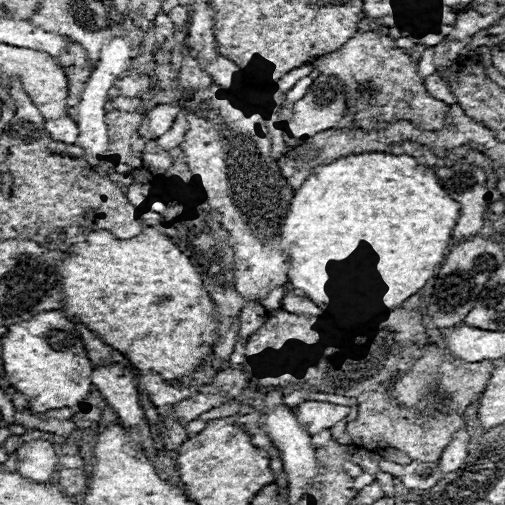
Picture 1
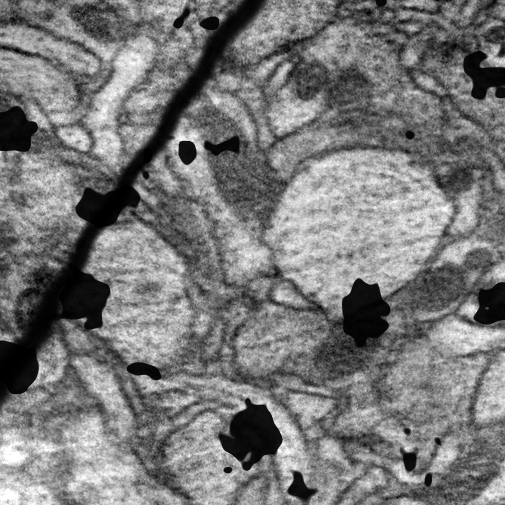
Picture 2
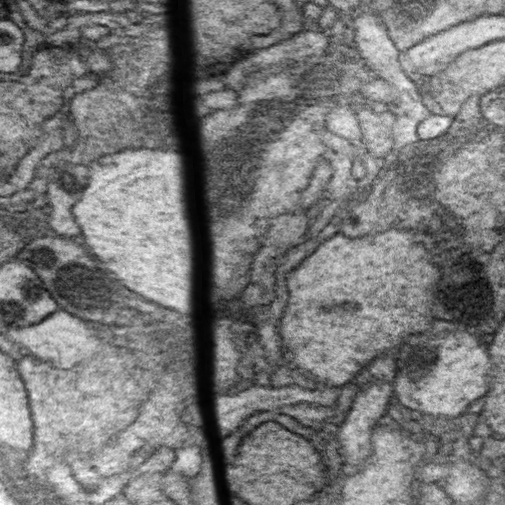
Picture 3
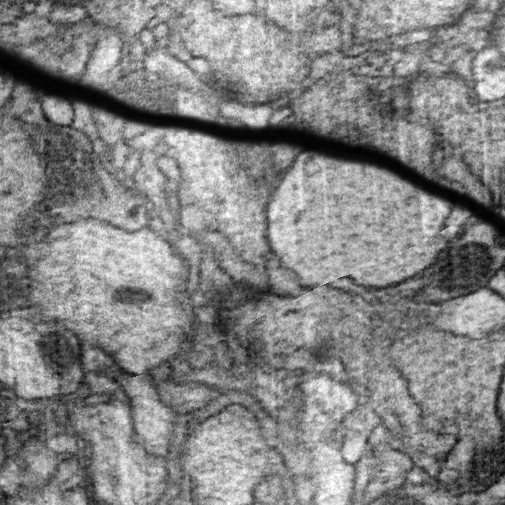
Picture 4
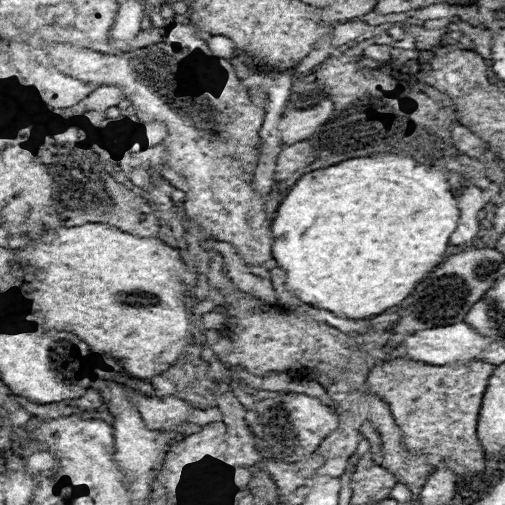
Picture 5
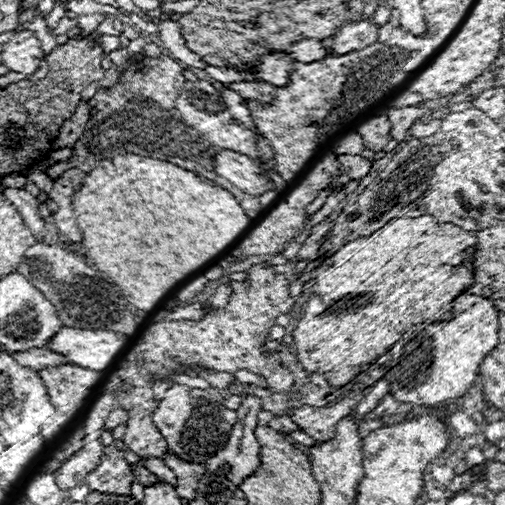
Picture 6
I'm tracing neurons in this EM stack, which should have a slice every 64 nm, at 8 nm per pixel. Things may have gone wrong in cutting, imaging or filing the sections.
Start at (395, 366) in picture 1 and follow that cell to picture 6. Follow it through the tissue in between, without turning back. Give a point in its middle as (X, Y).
(233, 339)

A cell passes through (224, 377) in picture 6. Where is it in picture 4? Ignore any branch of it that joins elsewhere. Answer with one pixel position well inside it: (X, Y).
(303, 359)

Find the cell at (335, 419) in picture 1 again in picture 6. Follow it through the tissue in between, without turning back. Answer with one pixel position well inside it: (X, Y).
(193, 425)

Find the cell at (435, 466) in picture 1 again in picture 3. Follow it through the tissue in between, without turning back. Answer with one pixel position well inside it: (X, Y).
(109, 489)

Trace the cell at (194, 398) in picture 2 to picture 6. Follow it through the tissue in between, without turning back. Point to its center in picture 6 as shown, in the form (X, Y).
(320, 423)

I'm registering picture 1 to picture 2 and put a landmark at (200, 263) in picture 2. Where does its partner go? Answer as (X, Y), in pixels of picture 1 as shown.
(212, 272)

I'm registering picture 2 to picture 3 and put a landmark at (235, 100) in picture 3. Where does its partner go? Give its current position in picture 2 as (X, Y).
(215, 83)

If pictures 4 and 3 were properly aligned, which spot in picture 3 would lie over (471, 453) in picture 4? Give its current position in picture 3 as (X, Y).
(58, 489)

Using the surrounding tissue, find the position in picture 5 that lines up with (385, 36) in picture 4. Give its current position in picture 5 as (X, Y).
(405, 10)

